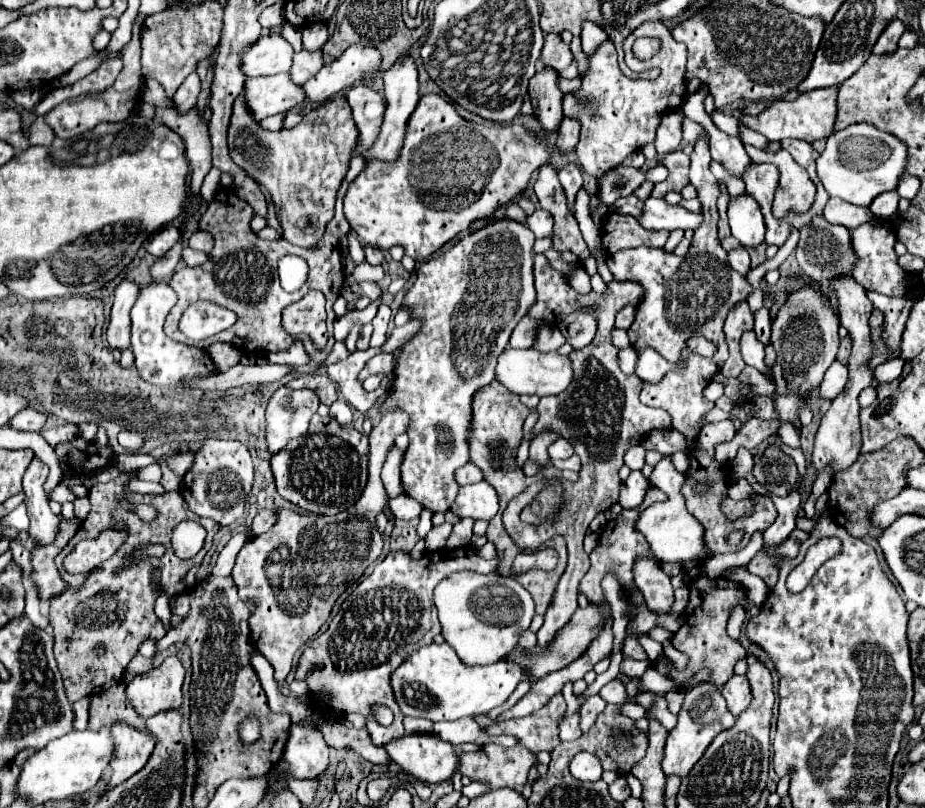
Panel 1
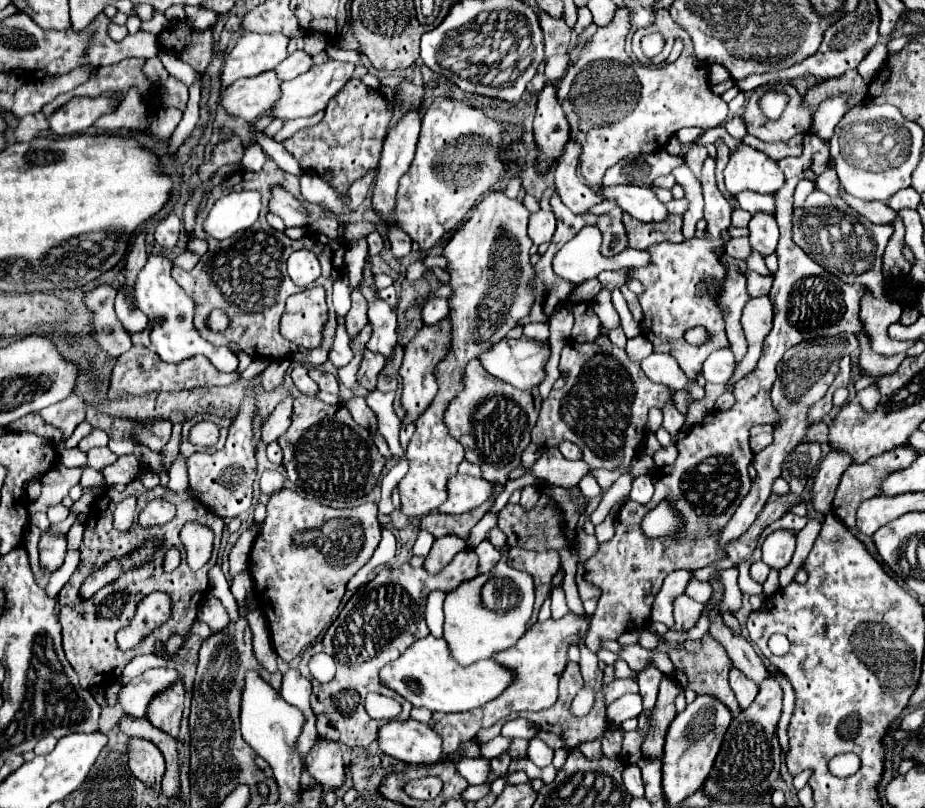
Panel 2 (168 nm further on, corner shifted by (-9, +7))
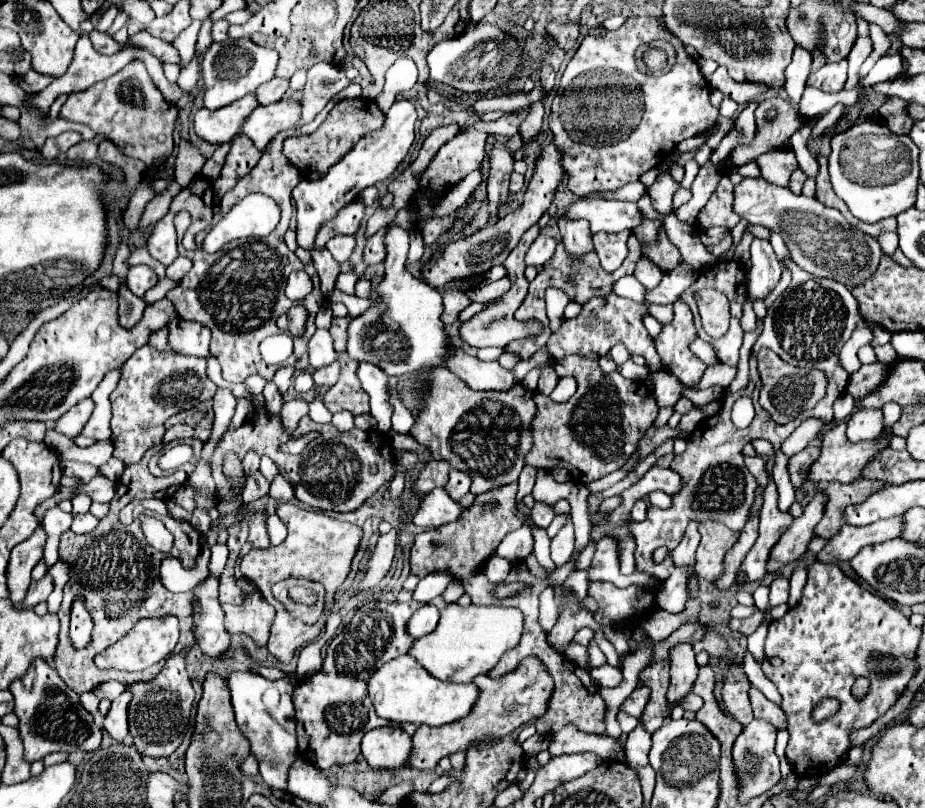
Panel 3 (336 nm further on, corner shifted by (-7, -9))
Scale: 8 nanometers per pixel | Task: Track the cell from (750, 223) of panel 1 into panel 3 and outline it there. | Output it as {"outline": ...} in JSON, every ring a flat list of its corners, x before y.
{"outline":[[754,240,750,246,752,254,752,268,748,272,748,296,752,300,766,298,766,294,778,284,780,274,782,274,782,264,778,262,774,248,768,240]]}

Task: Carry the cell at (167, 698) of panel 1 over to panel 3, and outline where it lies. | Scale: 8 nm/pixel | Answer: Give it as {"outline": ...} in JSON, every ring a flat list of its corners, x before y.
{"outline":[[130,690,122,692,112,702,110,712,104,718,104,728,118,742,122,742,130,734,130,730,128,730,128,704,130,704,130,700,132,700,132,692]]}

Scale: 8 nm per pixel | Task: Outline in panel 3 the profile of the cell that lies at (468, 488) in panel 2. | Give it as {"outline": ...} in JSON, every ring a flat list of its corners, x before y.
{"outline":[[434,488,420,504,418,512,414,514,414,524,422,528,438,528,462,516,464,506,448,496,444,488]]}

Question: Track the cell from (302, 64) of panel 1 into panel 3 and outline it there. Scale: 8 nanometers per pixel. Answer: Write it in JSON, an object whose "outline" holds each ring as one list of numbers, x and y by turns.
{"outline":[[272,78,270,82,262,84,258,90,256,90,256,98,262,106,266,104,272,104,272,102,278,102,288,90,288,80,284,78]]}

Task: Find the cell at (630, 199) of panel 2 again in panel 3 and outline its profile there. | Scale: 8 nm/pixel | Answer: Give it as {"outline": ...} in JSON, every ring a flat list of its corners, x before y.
{"outline":[[582,198,576,204,572,204,566,212,568,218,584,218,590,222,590,230,596,234,600,230,604,232,622,232,622,230,634,230,642,224,642,212,634,202,622,202,622,200,590,200,590,198]]}

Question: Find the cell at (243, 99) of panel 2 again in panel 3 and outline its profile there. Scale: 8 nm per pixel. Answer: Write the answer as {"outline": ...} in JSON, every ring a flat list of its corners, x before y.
{"outline":[[248,94,220,110,210,112,208,108,202,108,194,114,194,130,196,134,212,144,224,144,230,142,240,132,240,120,248,116,256,108,256,96]]}

